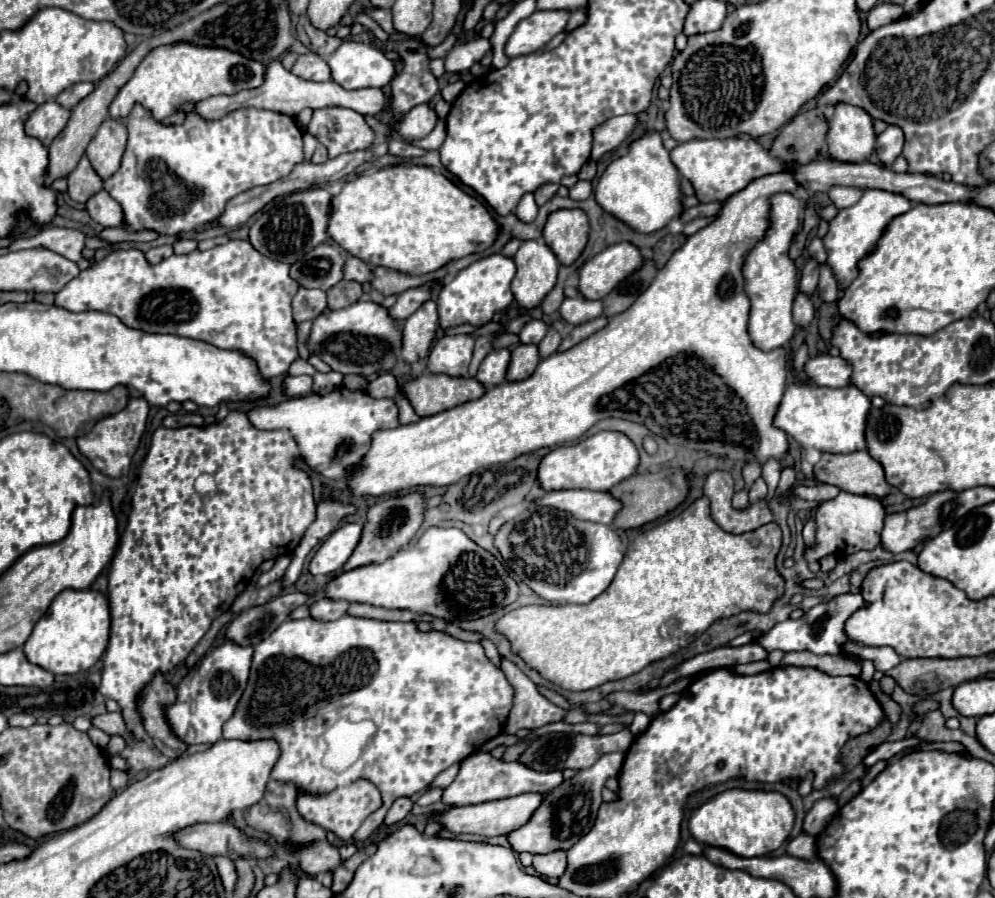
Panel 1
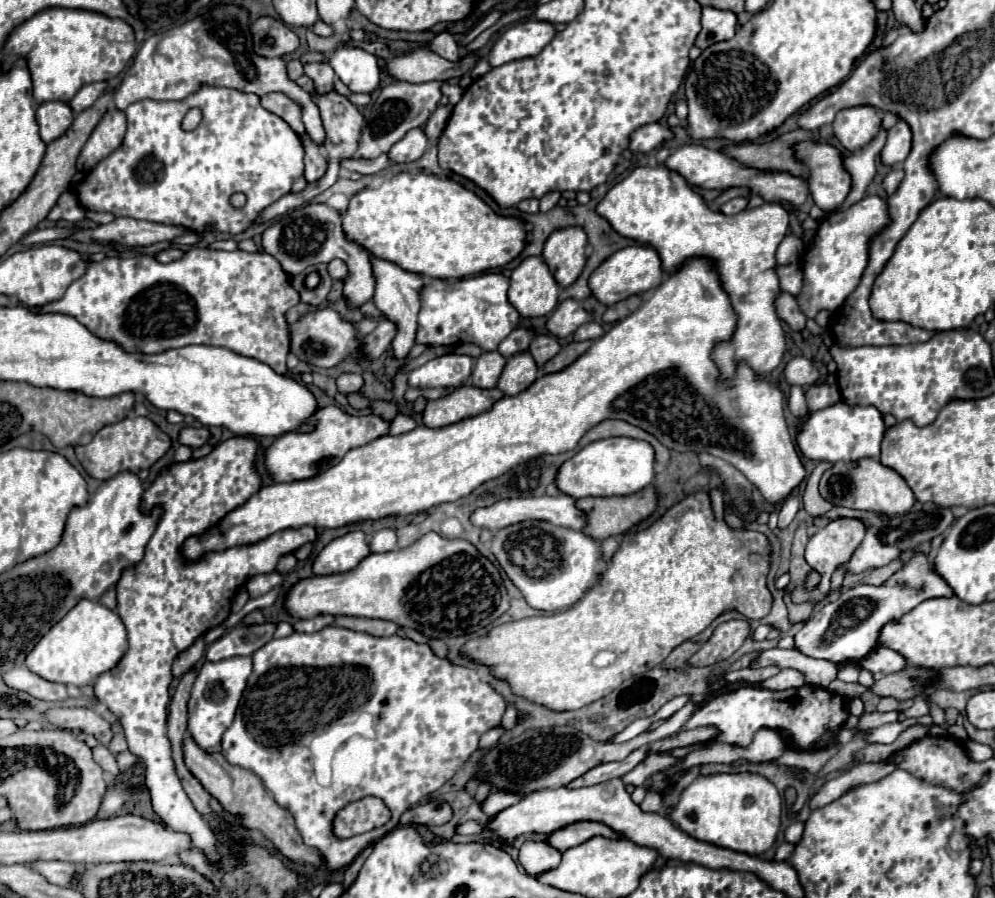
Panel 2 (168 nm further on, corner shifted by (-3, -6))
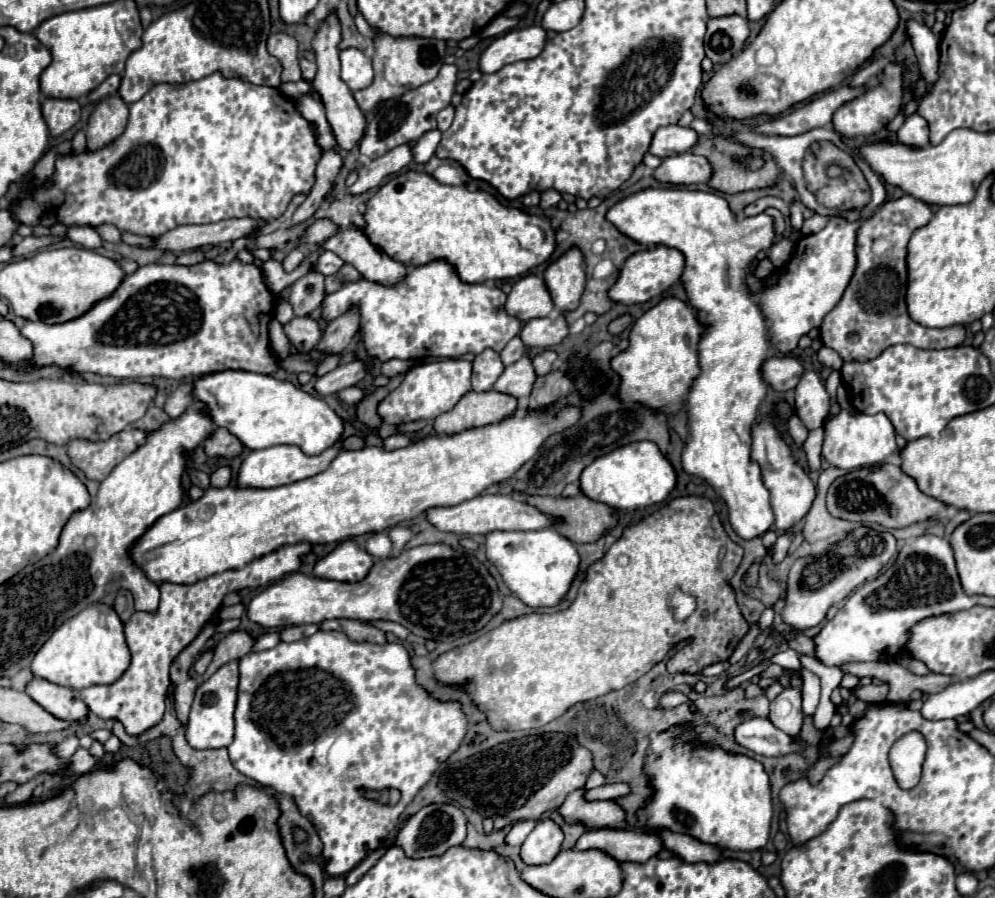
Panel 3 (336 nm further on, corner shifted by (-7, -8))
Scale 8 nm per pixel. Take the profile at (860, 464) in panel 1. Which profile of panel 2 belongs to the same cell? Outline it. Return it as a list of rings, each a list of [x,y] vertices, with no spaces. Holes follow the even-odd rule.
[[[861,459],[855,465],[853,463],[835,463],[829,471],[825,471],[819,491],[821,491],[823,499],[827,499],[831,505],[875,511],[875,513],[889,515],[889,517],[907,513],[915,503],[915,495],[909,489],[909,485],[905,483],[905,479],[897,471],[881,465],[877,459]]]

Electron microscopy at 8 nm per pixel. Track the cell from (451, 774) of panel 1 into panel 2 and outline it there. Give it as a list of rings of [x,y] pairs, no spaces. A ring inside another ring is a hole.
[[[493,727],[491,731],[487,731],[483,737],[481,737],[481,741],[479,741],[479,747],[483,747],[483,749],[487,749],[487,747],[491,747],[491,745],[495,745],[497,741],[499,741],[499,737],[501,737],[501,733],[503,733],[503,729],[501,727]]]

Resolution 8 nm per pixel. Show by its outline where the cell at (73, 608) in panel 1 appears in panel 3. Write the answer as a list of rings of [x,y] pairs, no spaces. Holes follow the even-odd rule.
[[[93,603],[81,613],[65,621],[37,651],[31,663],[35,677],[63,685],[69,689],[85,689],[93,685],[107,685],[119,679],[131,663],[131,653],[123,637],[123,623],[113,607],[103,603]]]

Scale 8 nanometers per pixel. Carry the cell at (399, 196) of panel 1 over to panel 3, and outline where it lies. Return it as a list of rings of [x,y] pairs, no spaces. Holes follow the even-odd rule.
[[[407,171],[389,179],[367,201],[363,217],[363,233],[395,261],[419,267],[443,259],[455,269],[463,283],[519,277],[547,261],[555,249],[549,219],[503,207],[485,191],[469,191],[463,185],[443,185],[419,171]]]

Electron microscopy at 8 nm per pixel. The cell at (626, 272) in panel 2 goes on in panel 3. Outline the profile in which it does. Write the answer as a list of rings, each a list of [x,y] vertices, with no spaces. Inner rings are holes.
[[[659,245],[659,247],[647,249],[647,251],[639,251],[623,263],[615,285],[609,289],[609,297],[611,297],[611,301],[623,303],[623,305],[645,303],[645,301],[665,293],[673,283],[677,283],[683,273],[683,265],[685,265],[685,259],[677,249]]]

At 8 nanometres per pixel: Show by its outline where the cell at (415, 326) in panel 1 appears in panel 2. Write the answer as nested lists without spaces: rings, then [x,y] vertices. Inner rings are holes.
[[[371,257],[373,273],[375,273],[375,293],[373,293],[373,303],[377,309],[397,325],[397,335],[393,337],[393,351],[397,359],[405,359],[411,347],[415,345],[415,333],[417,333],[417,313],[419,313],[419,291],[423,287],[423,281],[419,279],[417,273],[409,273],[401,269],[399,265]]]

